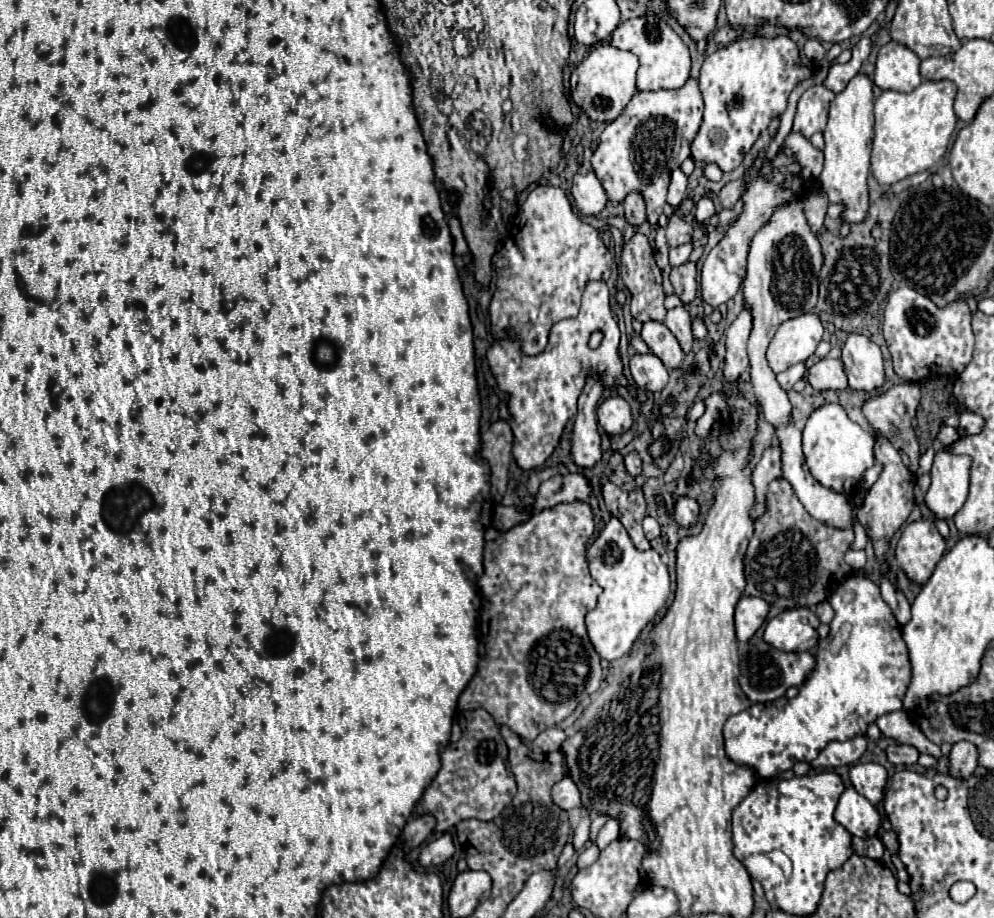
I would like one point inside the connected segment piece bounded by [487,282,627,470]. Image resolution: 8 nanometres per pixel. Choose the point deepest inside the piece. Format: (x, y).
(544, 389)

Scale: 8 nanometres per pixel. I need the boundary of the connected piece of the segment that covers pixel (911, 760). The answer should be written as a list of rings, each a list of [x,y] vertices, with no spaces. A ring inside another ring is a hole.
[[[893,744],[893,746],[885,748],[885,754],[887,754],[887,760],[895,766],[913,766],[913,764],[917,764],[919,752],[907,744]]]

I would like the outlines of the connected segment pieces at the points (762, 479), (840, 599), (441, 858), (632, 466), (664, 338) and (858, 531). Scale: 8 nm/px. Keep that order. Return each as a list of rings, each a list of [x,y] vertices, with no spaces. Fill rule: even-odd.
[[[767,448],[763,452],[763,458],[755,466],[751,474],[751,482],[755,488],[755,506],[751,508],[753,520],[761,514],[765,514],[765,494],[769,482],[781,476],[781,448]]]
[[[851,576],[841,584],[841,588],[833,592],[829,602],[835,610],[829,638],[833,638],[839,632],[841,624],[851,624],[851,634],[847,642],[841,646],[841,650],[837,654],[831,654],[827,648],[819,650],[819,654],[815,656],[817,658],[815,670],[803,682],[803,686],[799,688],[799,694],[793,700],[787,700],[787,698],[777,700],[773,702],[773,708],[765,706],[765,710],[761,704],[755,704],[749,710],[743,710],[731,716],[723,728],[727,756],[737,764],[753,766],[755,772],[763,778],[771,778],[779,772],[785,772],[799,760],[811,762],[827,746],[827,742],[831,740],[843,742],[857,734],[865,734],[867,726],[873,724],[877,716],[903,708],[903,698],[911,680],[909,650],[905,648],[901,626],[895,620],[889,604],[883,600],[879,586],[873,584],[871,580]]]
[[[449,832],[441,834],[441,836],[435,836],[431,842],[427,842],[421,850],[421,856],[419,856],[419,862],[423,866],[431,866],[431,864],[443,864],[445,860],[449,860],[455,852],[455,844],[453,844],[453,838]]]
[[[629,452],[625,456],[625,466],[627,466],[627,472],[633,474],[633,476],[639,476],[641,474],[641,458],[637,452]]]
[[[645,322],[641,330],[641,338],[649,346],[649,350],[659,356],[667,370],[677,370],[685,358],[677,338],[663,322]]]
[[[855,520],[855,538],[853,538],[853,544],[849,546],[851,550],[863,550],[865,544],[867,544],[867,534],[865,534],[865,528]]]

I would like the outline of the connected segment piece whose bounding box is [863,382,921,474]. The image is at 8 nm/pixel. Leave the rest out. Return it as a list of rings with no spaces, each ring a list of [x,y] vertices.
[[[905,382],[899,386],[893,386],[891,390],[887,390],[885,394],[871,398],[863,404],[863,414],[869,420],[869,424],[873,426],[873,430],[877,434],[883,434],[887,440],[891,440],[891,444],[909,456],[909,462],[905,462],[905,466],[915,474],[917,472],[917,462],[919,462],[919,442],[915,436],[915,428],[913,428],[913,418],[915,418],[915,408],[919,404],[921,398],[921,390],[917,382]]]

